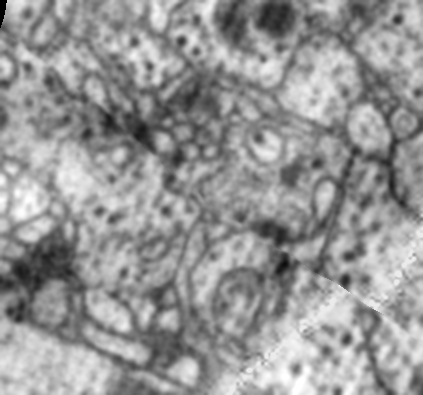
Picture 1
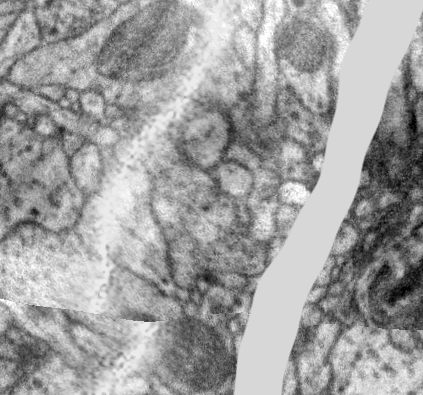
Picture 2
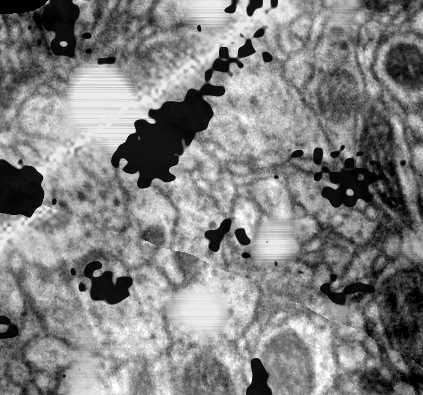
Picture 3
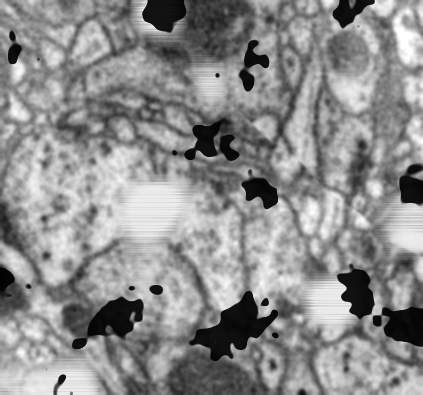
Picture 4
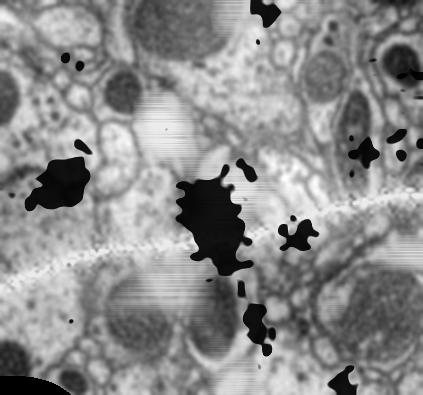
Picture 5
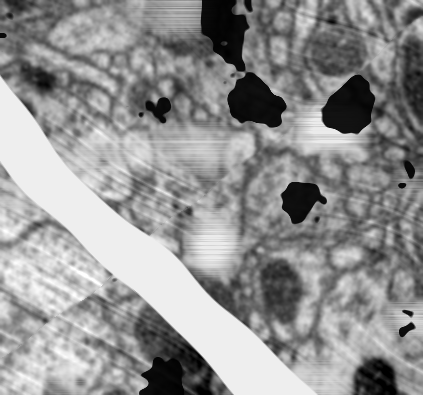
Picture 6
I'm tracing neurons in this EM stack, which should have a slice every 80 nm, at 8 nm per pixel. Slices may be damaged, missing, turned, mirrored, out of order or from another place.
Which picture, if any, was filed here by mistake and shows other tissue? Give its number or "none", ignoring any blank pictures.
1

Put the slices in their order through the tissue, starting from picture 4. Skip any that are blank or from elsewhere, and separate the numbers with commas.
4, 2, 6, 5, 3

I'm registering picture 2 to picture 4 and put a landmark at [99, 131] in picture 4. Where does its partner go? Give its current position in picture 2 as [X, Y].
[16, 119]

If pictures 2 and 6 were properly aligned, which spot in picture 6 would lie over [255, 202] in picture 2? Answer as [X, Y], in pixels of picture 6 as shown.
[325, 166]

